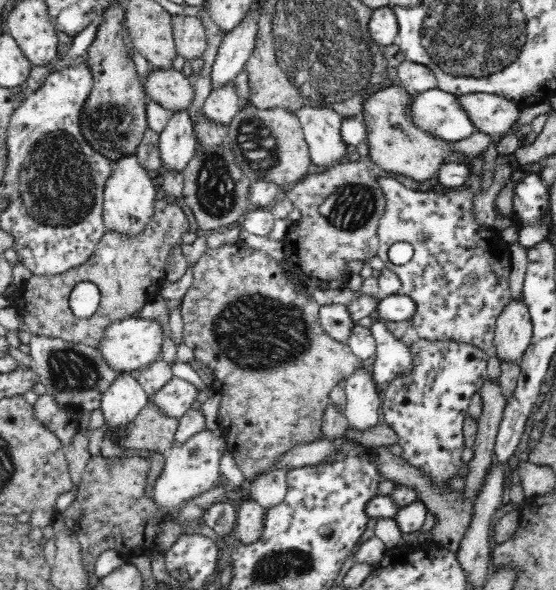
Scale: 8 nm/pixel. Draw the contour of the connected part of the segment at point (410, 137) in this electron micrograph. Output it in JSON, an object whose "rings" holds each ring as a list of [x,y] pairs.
{"rings":[[[383,85],[379,92],[374,92],[362,104],[362,118],[366,126],[366,144],[368,145],[367,162],[375,164],[386,172],[403,174],[416,181],[427,180],[436,176],[437,169],[446,162],[445,156],[450,154],[450,142],[437,140],[432,134],[423,134],[404,116],[404,108],[410,103],[411,96],[401,86]]]}

